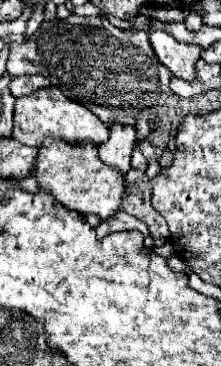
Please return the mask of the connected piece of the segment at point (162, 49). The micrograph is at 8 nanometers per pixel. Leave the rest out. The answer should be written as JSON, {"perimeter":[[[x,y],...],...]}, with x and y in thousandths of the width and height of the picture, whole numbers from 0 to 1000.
{"perimeter":[[[729,82],[683,87],[674,115],[719,164],[783,197],[783,208],[828,219],[873,219],[891,208],[882,175],[910,158],[919,131],[891,131],[891,120],[801,115],[783,98],[765,98],[765,87]]]}

